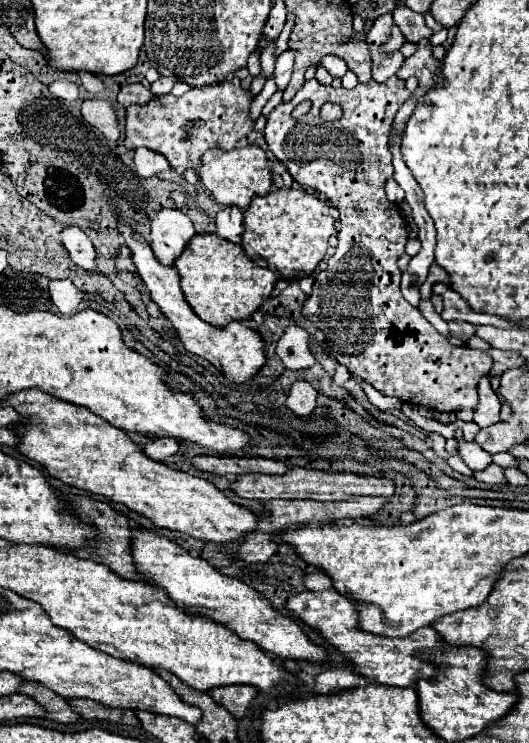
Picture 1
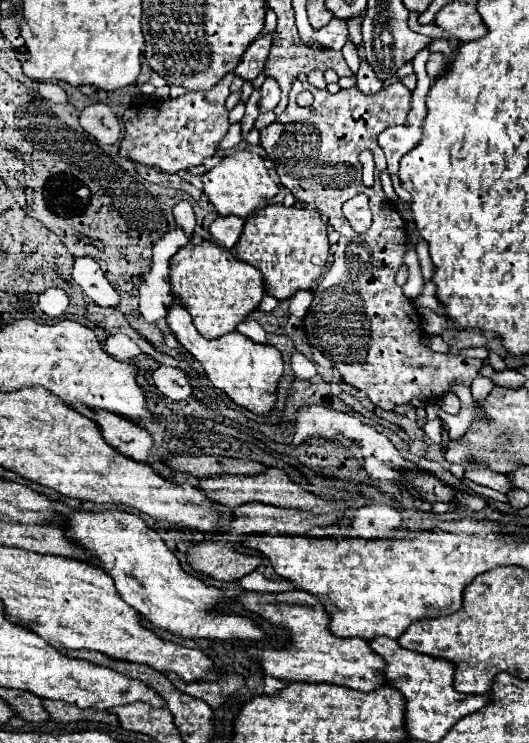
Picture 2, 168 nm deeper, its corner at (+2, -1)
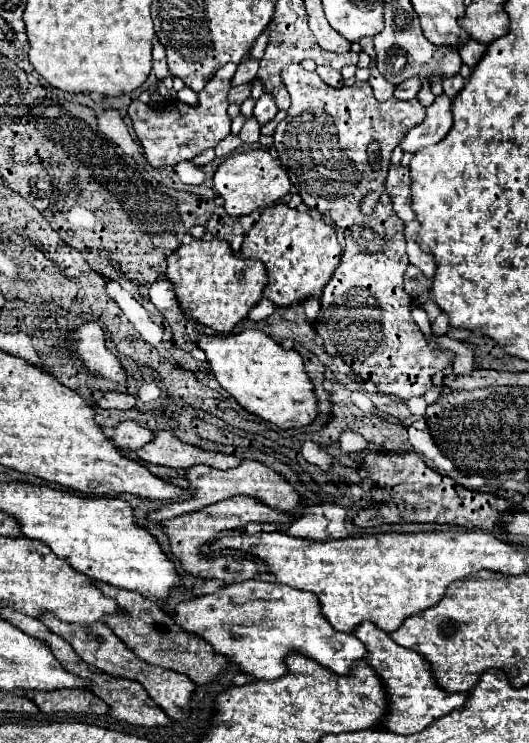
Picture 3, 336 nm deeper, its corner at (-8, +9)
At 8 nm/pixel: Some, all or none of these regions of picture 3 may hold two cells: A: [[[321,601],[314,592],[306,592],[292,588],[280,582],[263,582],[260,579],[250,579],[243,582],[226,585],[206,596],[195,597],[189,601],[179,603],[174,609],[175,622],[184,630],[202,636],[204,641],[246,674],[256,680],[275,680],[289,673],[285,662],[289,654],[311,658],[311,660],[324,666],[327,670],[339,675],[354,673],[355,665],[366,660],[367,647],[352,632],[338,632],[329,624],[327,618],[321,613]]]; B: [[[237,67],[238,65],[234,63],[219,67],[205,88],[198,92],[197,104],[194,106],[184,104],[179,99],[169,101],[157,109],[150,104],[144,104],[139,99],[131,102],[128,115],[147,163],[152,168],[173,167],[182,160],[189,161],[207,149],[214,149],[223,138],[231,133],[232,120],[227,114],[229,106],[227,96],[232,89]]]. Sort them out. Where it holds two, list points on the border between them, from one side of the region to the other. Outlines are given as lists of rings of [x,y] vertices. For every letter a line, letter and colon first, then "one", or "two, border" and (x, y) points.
A: one
B: one

